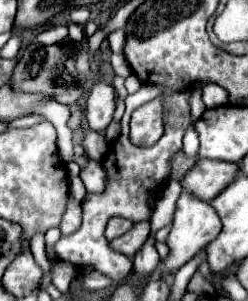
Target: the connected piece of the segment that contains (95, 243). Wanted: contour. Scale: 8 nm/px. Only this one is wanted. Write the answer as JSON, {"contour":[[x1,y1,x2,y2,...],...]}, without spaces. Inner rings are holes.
{"contour":[[142,84,142,88,136,94,126,96,126,112,124,112,122,122,120,122,120,126,122,126,120,136,114,140,114,144,110,144,112,148,108,150,108,154,102,160,102,168,106,172,104,192,100,192,100,194,90,194,88,192,86,194,86,198,82,200,82,226,74,234,62,236,54,244,54,256,58,260,70,262,70,264,74,264,78,268,92,266,94,270,98,270,104,276,108,276,114,284,120,284,122,280,128,278,128,274,132,272,132,260,110,248,108,240,104,238,106,222,112,216,122,216,122,218,128,218,132,222,150,220,150,216,152,216,150,200,162,188,162,184,168,182,170,170,172,170,172,158,176,156,176,152,180,152,182,136,184,136,184,130,188,128,188,122,190,122,190,106,188,106,190,90,174,92,174,94,168,96,168,104,164,100,164,136,150,148,134,146,130,142,130,138,128,138,130,114,138,106,154,100,160,94,162,94,160,86]]}

